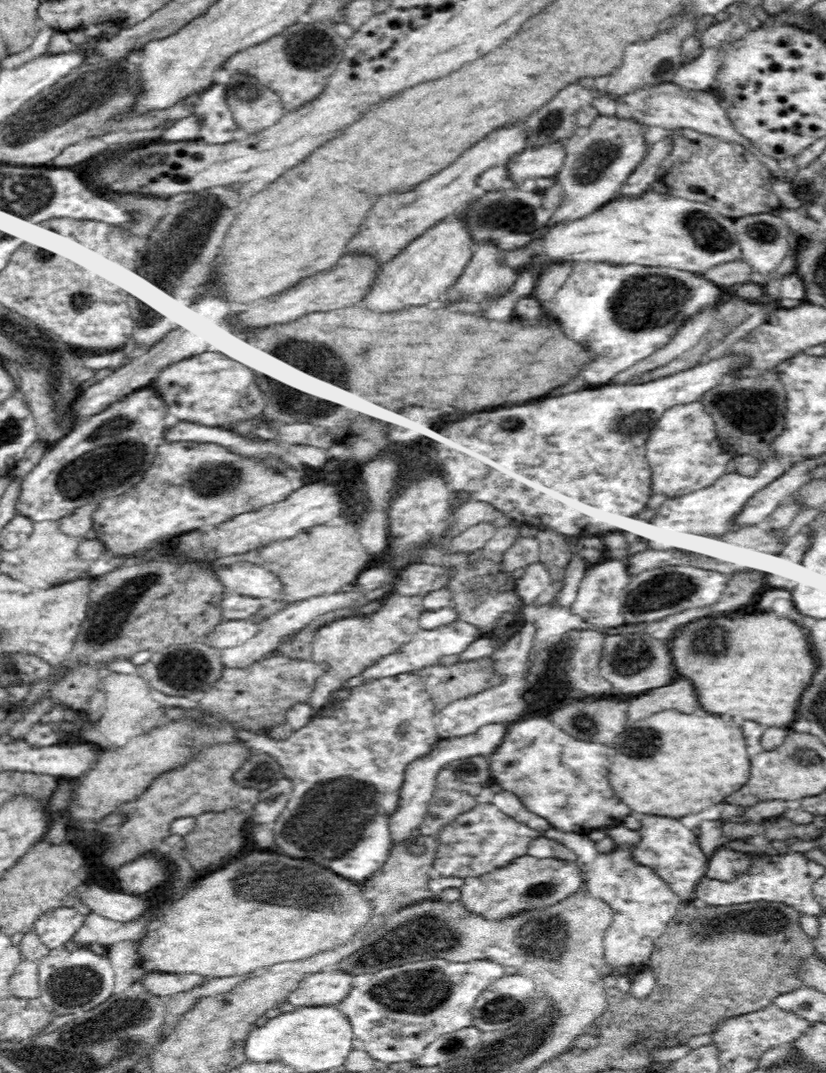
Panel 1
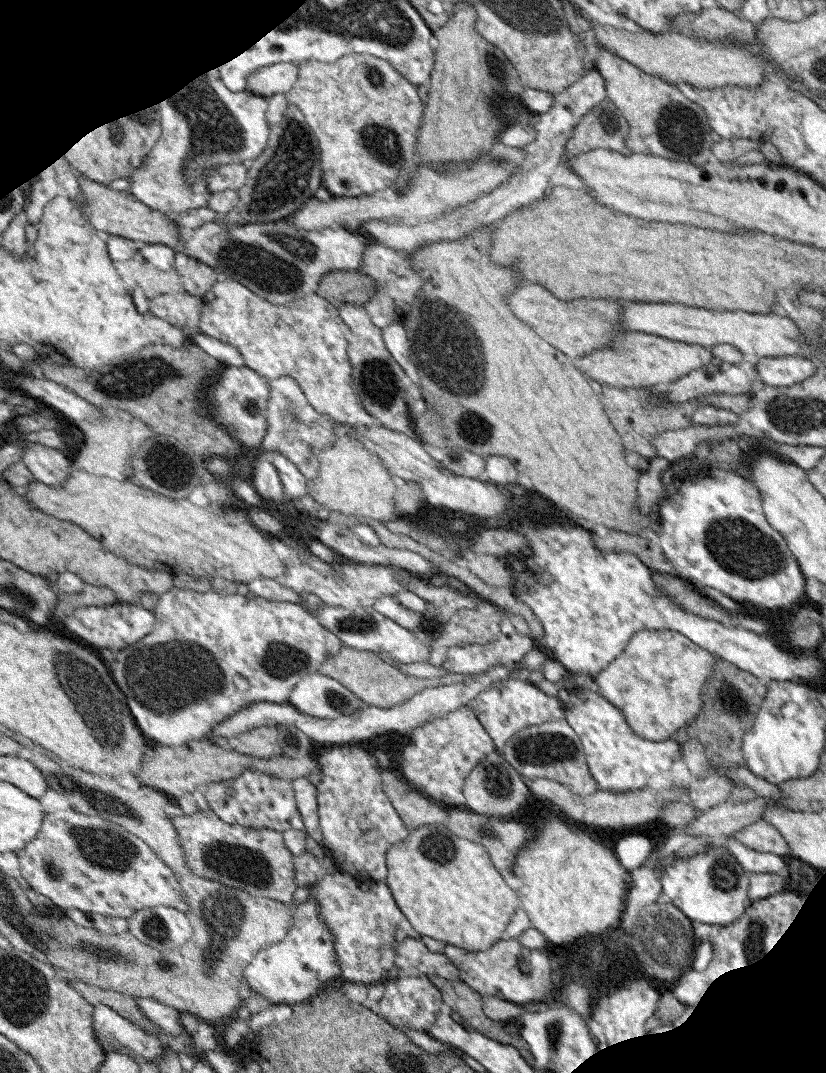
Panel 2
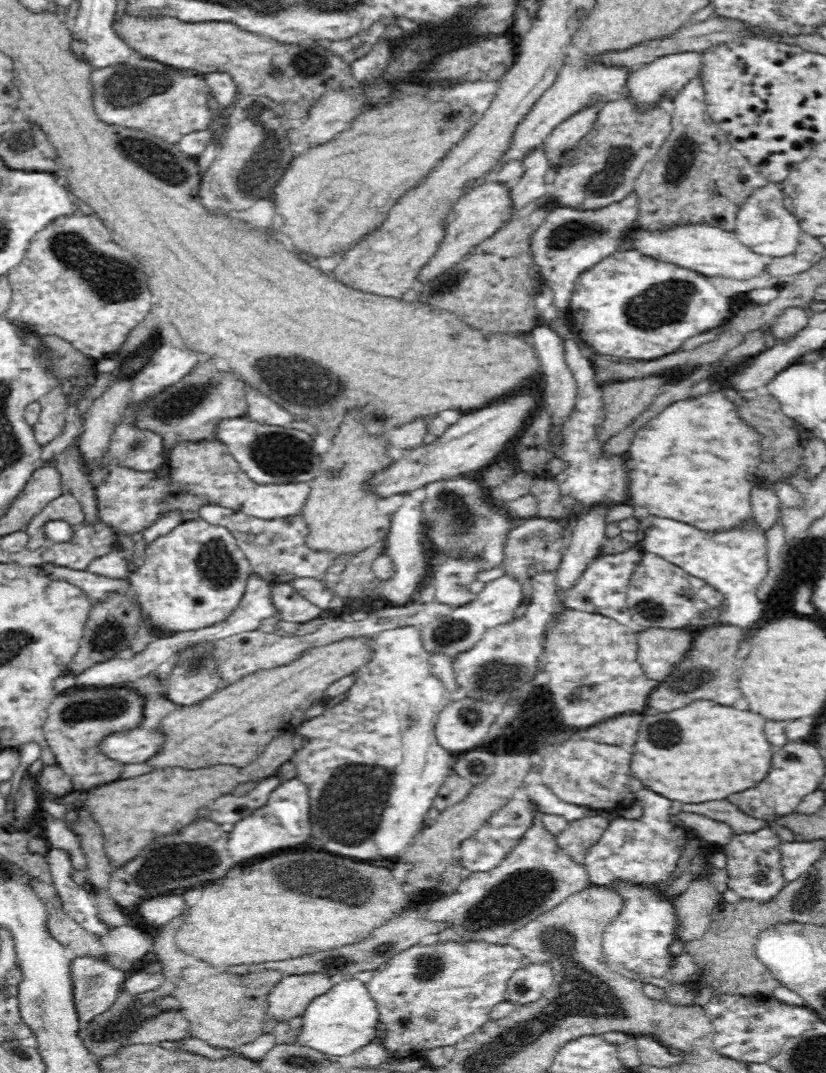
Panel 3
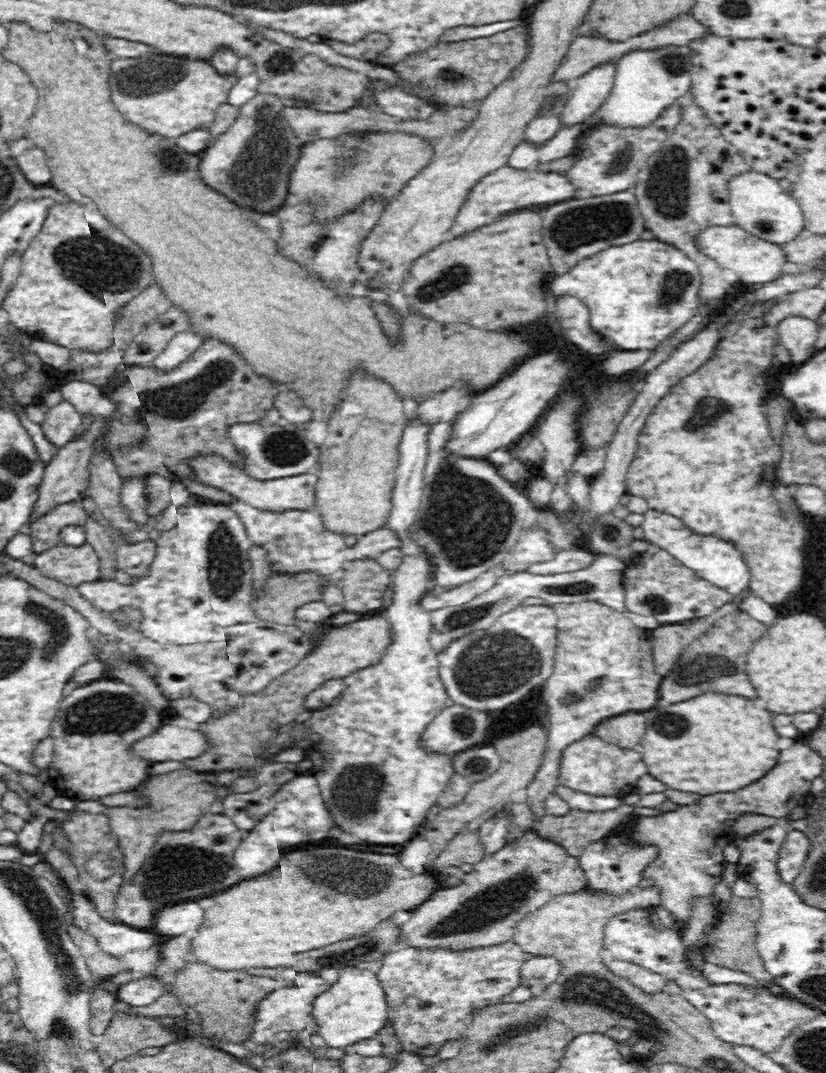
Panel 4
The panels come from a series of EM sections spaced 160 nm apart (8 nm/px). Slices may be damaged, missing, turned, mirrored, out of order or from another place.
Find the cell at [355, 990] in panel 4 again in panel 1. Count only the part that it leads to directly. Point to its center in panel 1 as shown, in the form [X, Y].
[307, 1041]

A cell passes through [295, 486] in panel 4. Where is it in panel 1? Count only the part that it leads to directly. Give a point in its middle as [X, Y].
[192, 487]

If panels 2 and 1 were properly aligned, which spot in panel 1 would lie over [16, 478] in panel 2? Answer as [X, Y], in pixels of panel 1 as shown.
[92, 789]

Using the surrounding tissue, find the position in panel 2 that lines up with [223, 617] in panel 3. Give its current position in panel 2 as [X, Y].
[223, 456]

